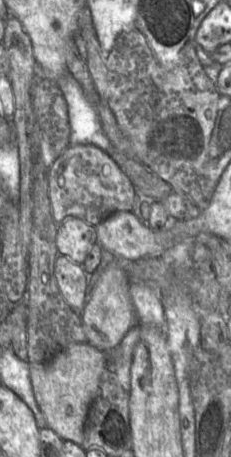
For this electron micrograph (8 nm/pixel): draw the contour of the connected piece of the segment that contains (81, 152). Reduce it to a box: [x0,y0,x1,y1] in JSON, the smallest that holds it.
[48,145,136,226]

